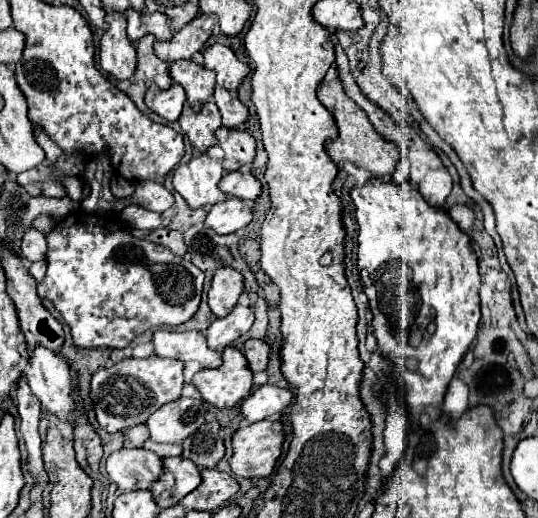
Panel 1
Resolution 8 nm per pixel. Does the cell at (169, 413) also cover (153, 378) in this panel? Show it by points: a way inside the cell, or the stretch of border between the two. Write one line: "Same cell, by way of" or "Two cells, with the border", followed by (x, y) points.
Two cells, with the border (146, 423), (148, 418), (160, 406), (181, 397)

